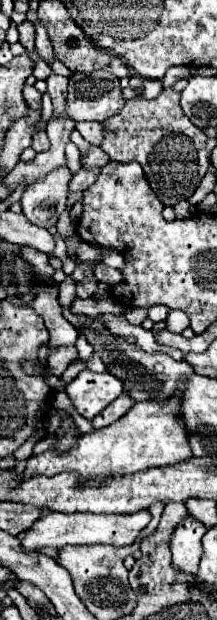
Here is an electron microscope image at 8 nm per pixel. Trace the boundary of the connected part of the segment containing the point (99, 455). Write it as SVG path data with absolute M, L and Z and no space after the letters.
M175 391L165 403L143 401L135 403L119 421L113 425L93 431L89 435L81 435L75 447L69 453L57 455L53 451L45 451L37 457L27 459L25 477L33 475L57 475L63 471L77 471L81 481L109 475L127 475L137 473L151 467L163 467L171 463L179 463L191 457L189 447L189 431L183 425L181 417L181 393Z

